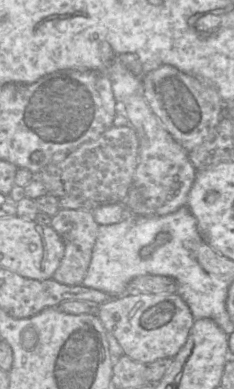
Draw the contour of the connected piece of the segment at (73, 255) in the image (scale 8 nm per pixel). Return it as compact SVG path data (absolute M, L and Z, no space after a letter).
M60 209L50 226L64 243L64 255L52 279L68 286L82 285L91 262L99 224L88 210Z

